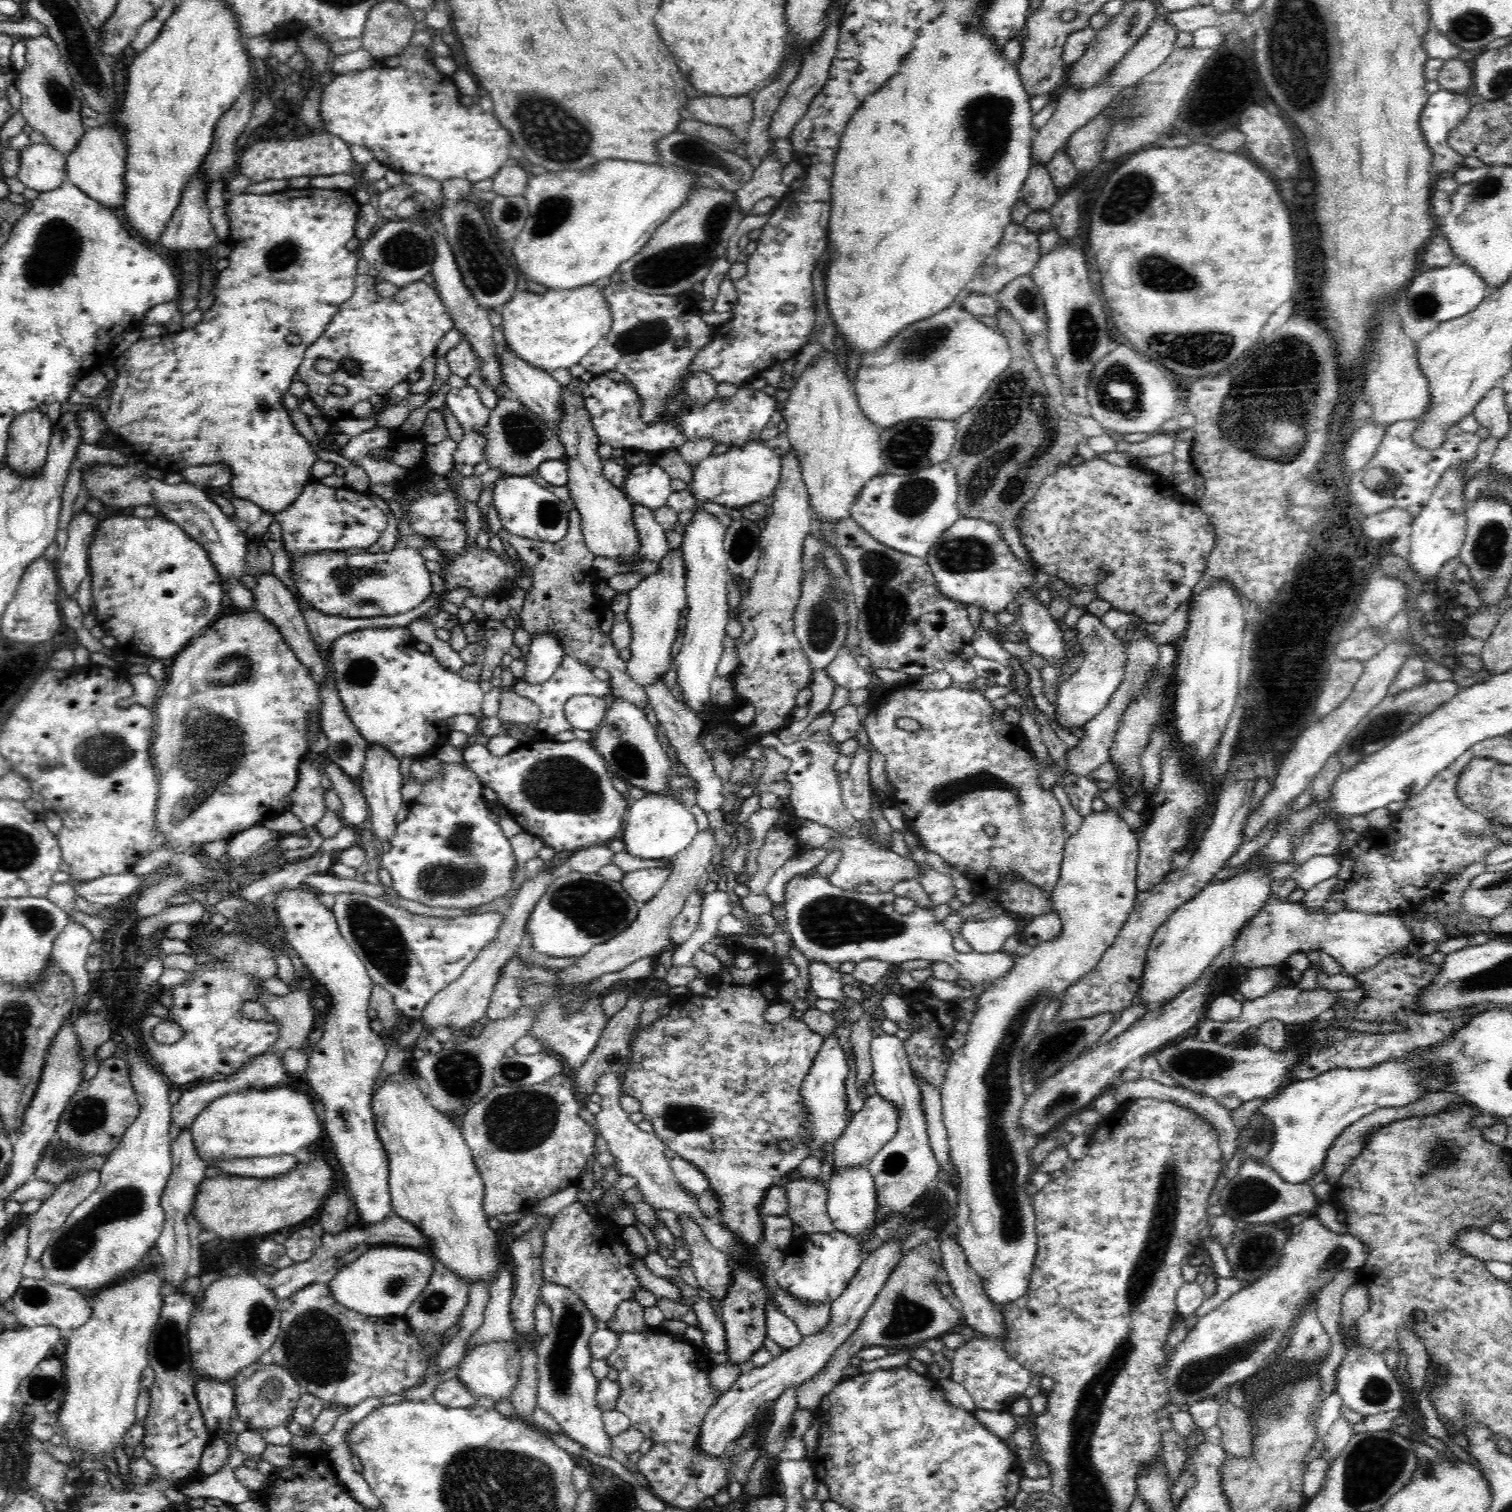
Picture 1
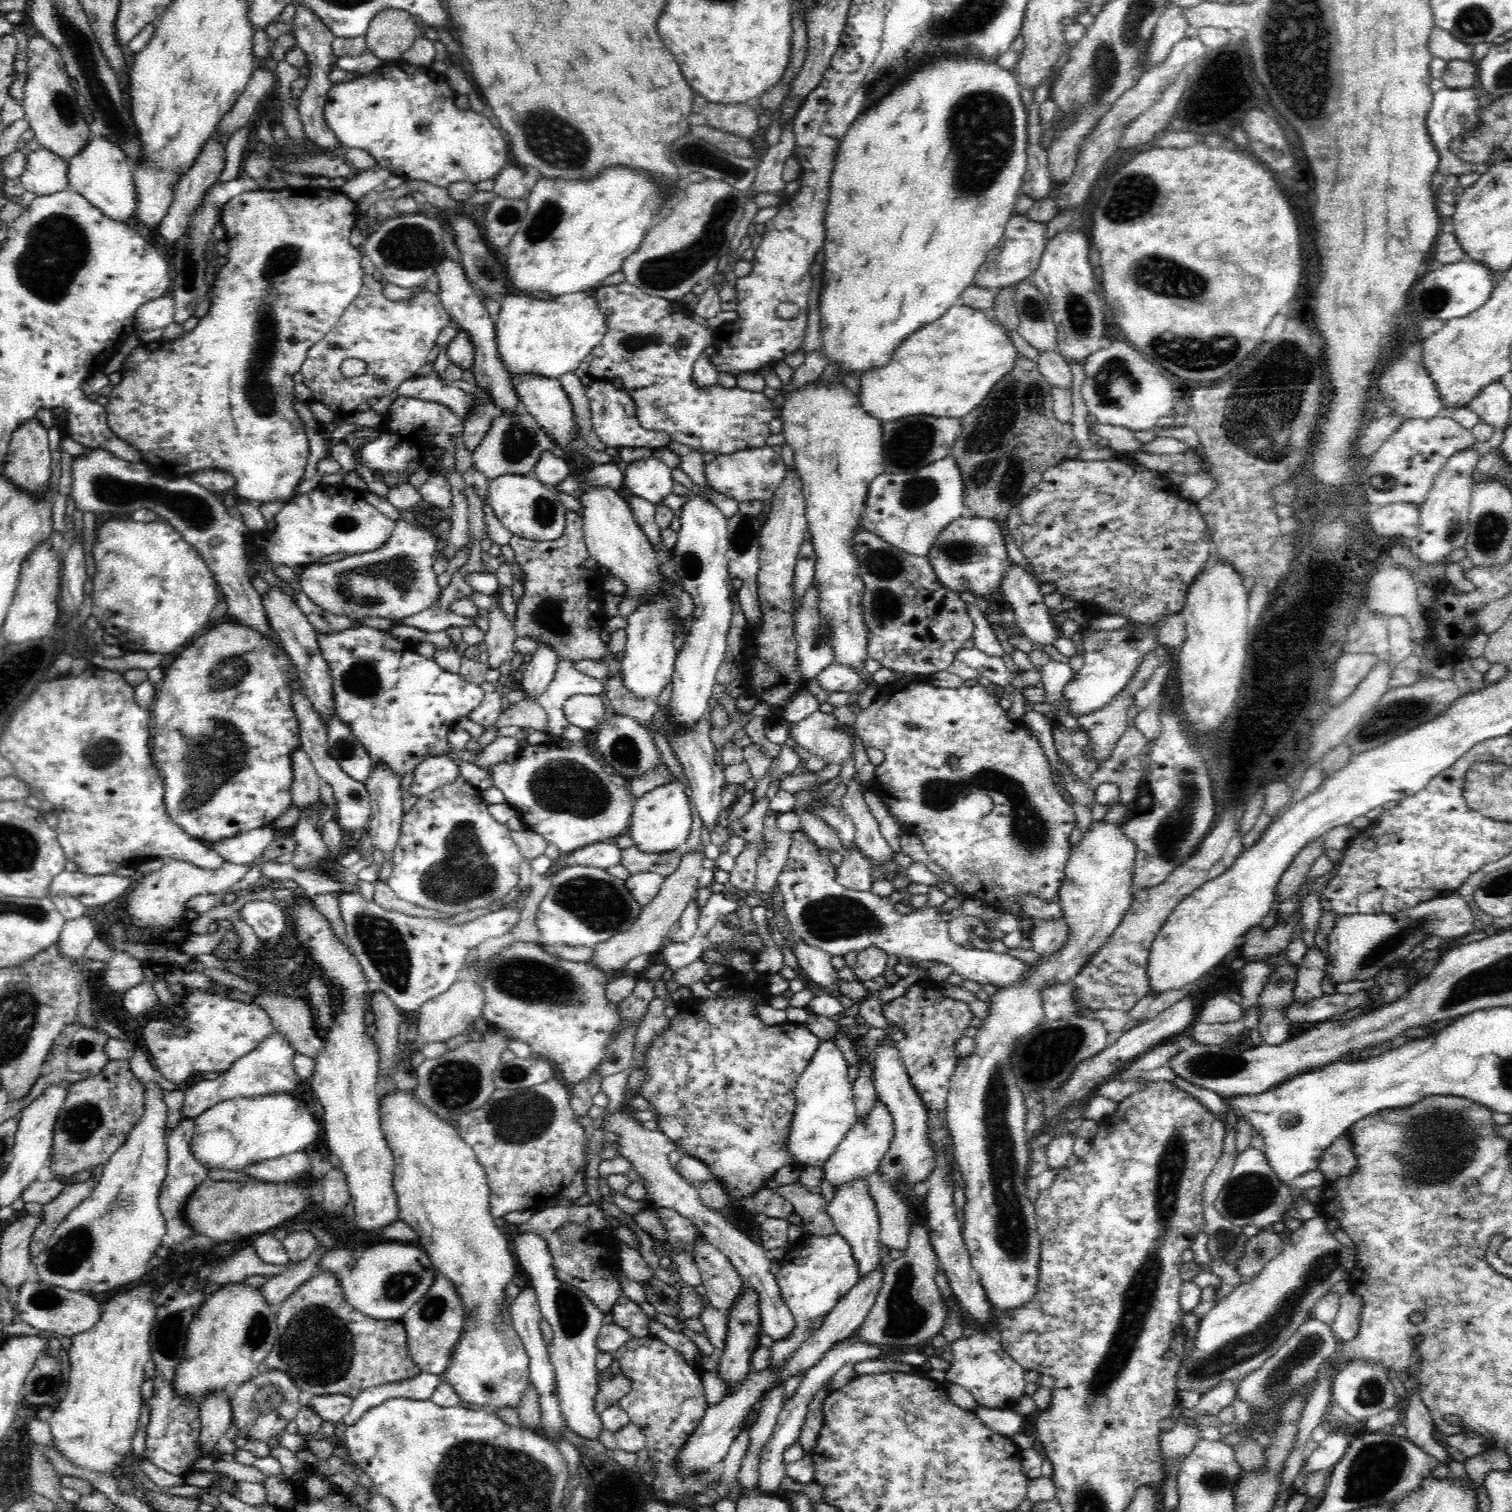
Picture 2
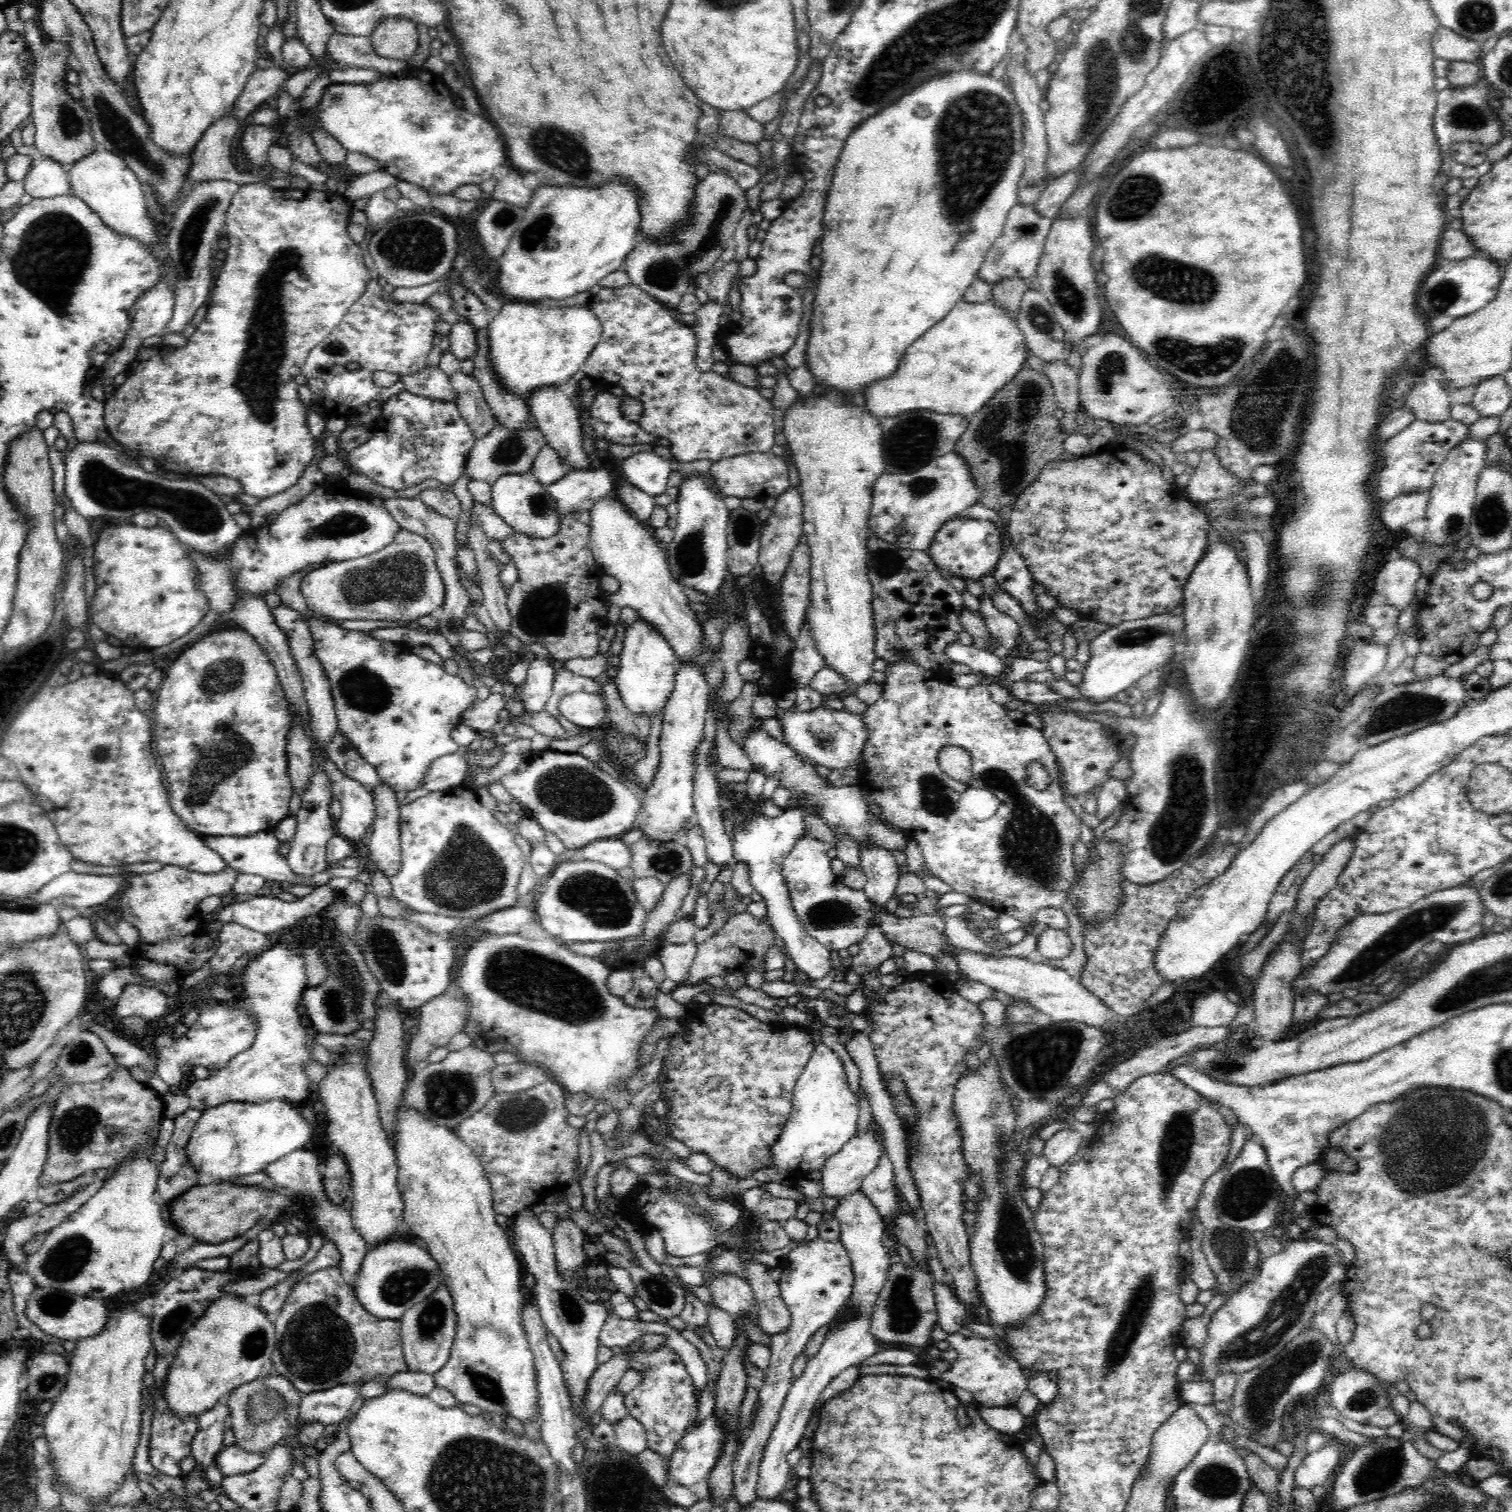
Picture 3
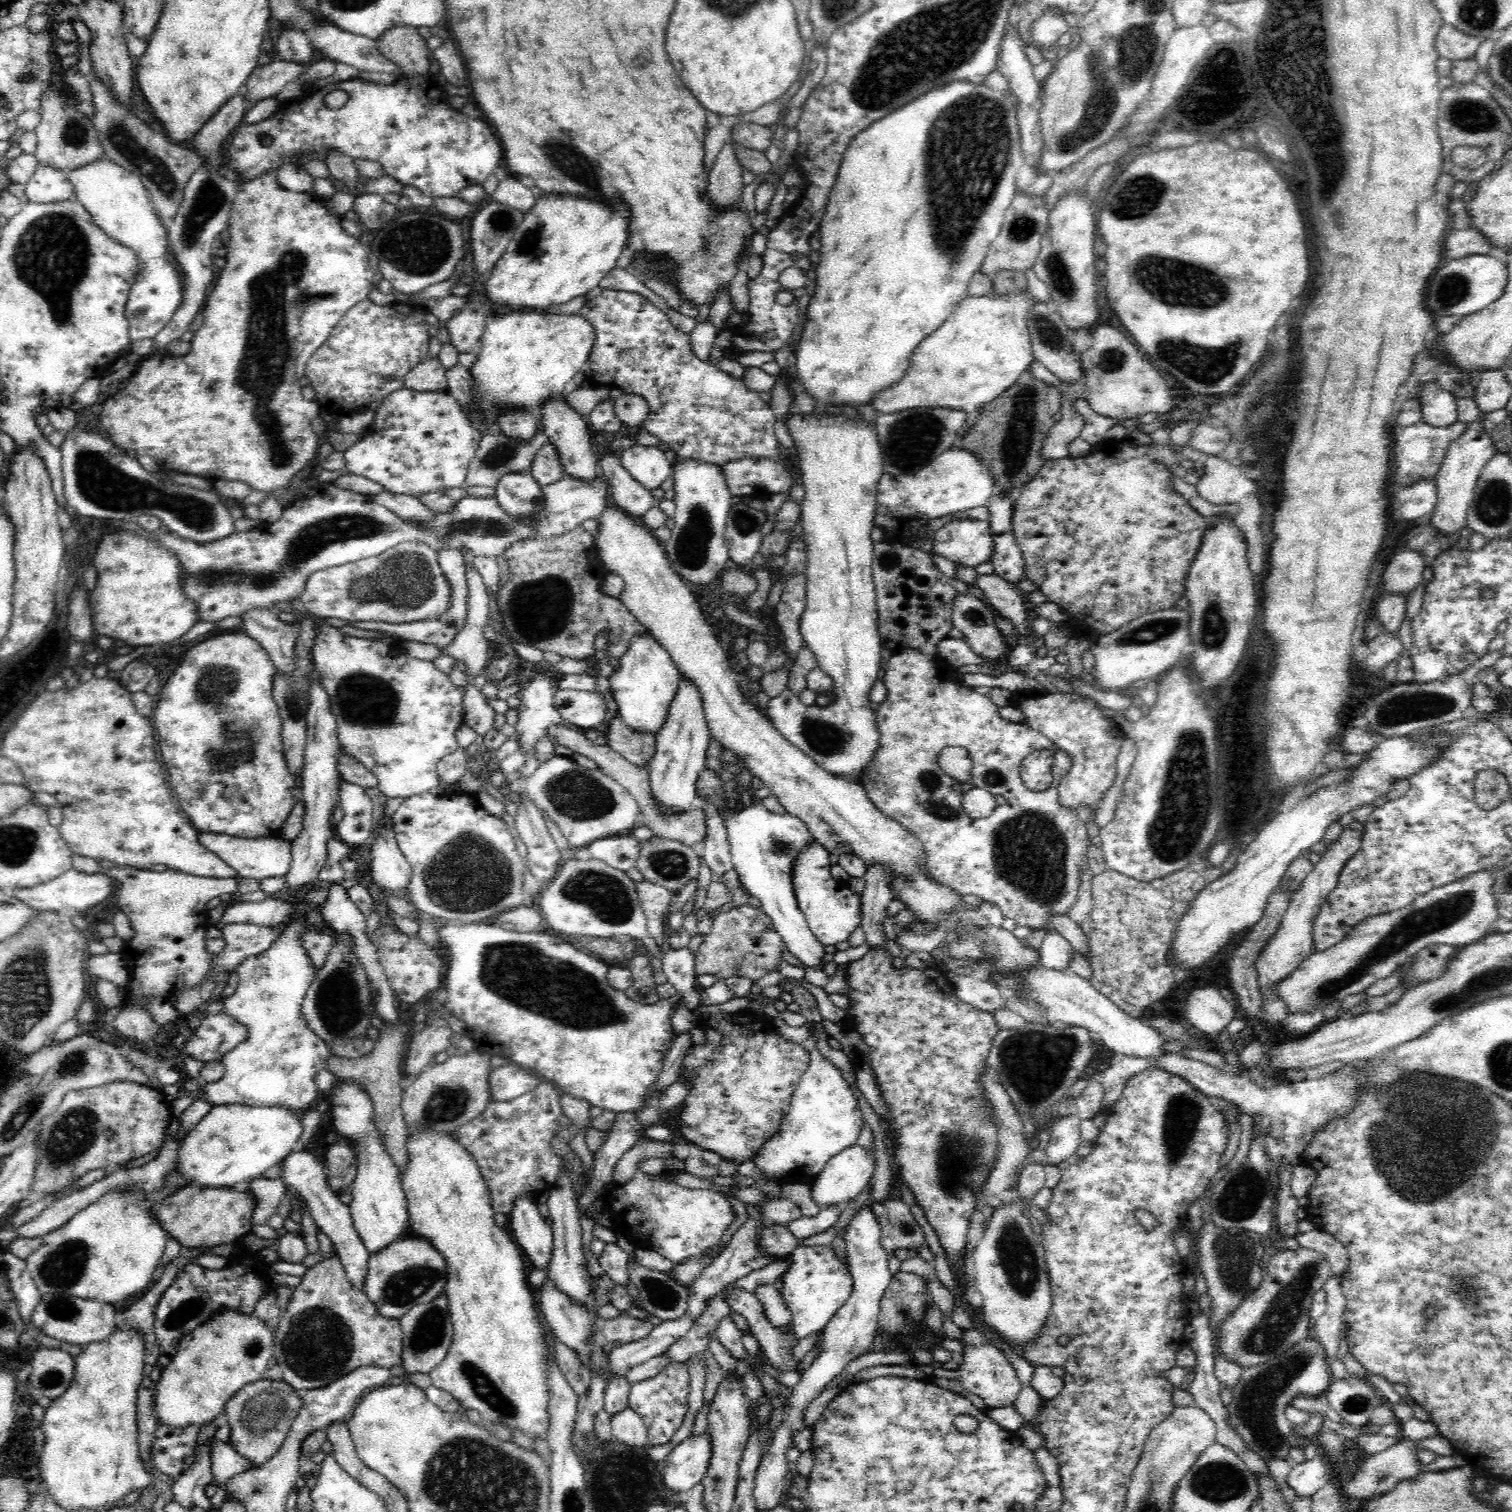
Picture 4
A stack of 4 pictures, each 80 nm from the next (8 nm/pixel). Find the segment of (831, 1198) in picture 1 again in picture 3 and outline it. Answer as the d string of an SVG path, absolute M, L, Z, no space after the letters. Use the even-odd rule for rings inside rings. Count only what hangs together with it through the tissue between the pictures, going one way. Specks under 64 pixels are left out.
M861 1191L842 1196L835 1210L836 1220L840 1224L840 1240L849 1254L855 1276L852 1294L849 1296L849 1317L843 1321L832 1321L826 1333L825 1340L815 1357L808 1360L804 1373L788 1391L778 1422L771 1432L768 1444L765 1446L762 1462L759 1466L757 1486L758 1500L781 1499L780 1494L786 1488L788 1477L792 1474L787 1456L799 1447L804 1432L812 1418L816 1401L822 1390L848 1366L860 1365L863 1360L878 1352L878 1342L872 1335L872 1312L878 1300L880 1290L888 1278L889 1251L883 1246L883 1234L886 1223L872 1201Z

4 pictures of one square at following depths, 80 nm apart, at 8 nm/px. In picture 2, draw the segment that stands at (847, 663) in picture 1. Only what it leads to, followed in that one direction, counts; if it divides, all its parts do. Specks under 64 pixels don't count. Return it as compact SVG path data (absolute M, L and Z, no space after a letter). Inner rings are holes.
M836 661L824 668L817 678L818 685L830 693L851 692L859 684L867 681L867 677L858 675L855 668Z

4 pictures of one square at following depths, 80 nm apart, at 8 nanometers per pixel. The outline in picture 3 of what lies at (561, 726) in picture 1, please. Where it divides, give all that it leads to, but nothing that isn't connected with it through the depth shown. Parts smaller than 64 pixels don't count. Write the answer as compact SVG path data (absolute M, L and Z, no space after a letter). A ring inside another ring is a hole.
M558 663L553 692L546 702L546 710L554 717L560 716L559 704L564 696L576 692L600 693L602 688L601 680L578 676L567 670L562 663Z

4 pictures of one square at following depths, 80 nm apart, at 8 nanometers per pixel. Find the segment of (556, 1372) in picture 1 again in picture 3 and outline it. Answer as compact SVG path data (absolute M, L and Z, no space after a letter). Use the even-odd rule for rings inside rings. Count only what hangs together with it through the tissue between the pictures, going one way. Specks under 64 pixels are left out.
M531 1207L517 1211L514 1216L513 1246L516 1254L520 1257L524 1272L532 1273L536 1280L532 1298L547 1332L556 1336L566 1353L566 1358L560 1362L560 1367L562 1367L564 1383L566 1383L570 1397L572 1397L572 1409L574 1409L574 1417L576 1417L575 1424L577 1428L583 1428L594 1424L596 1420L585 1414L581 1402L586 1394L590 1378L599 1365L596 1359L598 1358L599 1336L609 1314L604 1305L585 1300L578 1288L566 1282L559 1275L555 1261L552 1231L544 1228L536 1215L537 1213L533 1212Z

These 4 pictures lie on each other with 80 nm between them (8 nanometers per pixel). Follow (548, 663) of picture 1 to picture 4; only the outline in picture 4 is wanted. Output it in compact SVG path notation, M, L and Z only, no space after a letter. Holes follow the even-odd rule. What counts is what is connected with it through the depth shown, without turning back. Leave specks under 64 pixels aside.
M529 669L530 682L524 690L521 690L519 694L520 705L518 706L518 721L515 724L516 740L520 743L520 750L511 756L507 756L501 761L499 766L502 769L502 773L520 772L519 768L524 768L526 764L526 755L529 752L536 751L536 744L540 738L546 736L548 728L552 724L560 724L563 720L561 714L553 707L553 698L555 696L555 690L551 686L551 674L548 671L538 671L536 669Z

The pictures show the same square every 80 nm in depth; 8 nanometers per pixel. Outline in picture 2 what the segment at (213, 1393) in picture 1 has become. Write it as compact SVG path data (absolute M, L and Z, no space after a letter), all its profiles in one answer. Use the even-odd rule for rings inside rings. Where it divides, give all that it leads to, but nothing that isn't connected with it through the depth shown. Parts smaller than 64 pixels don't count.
M218 1390L199 1401L201 1429L198 1442L199 1452L204 1458L210 1457L210 1452L233 1422L232 1407L224 1398L224 1393Z

